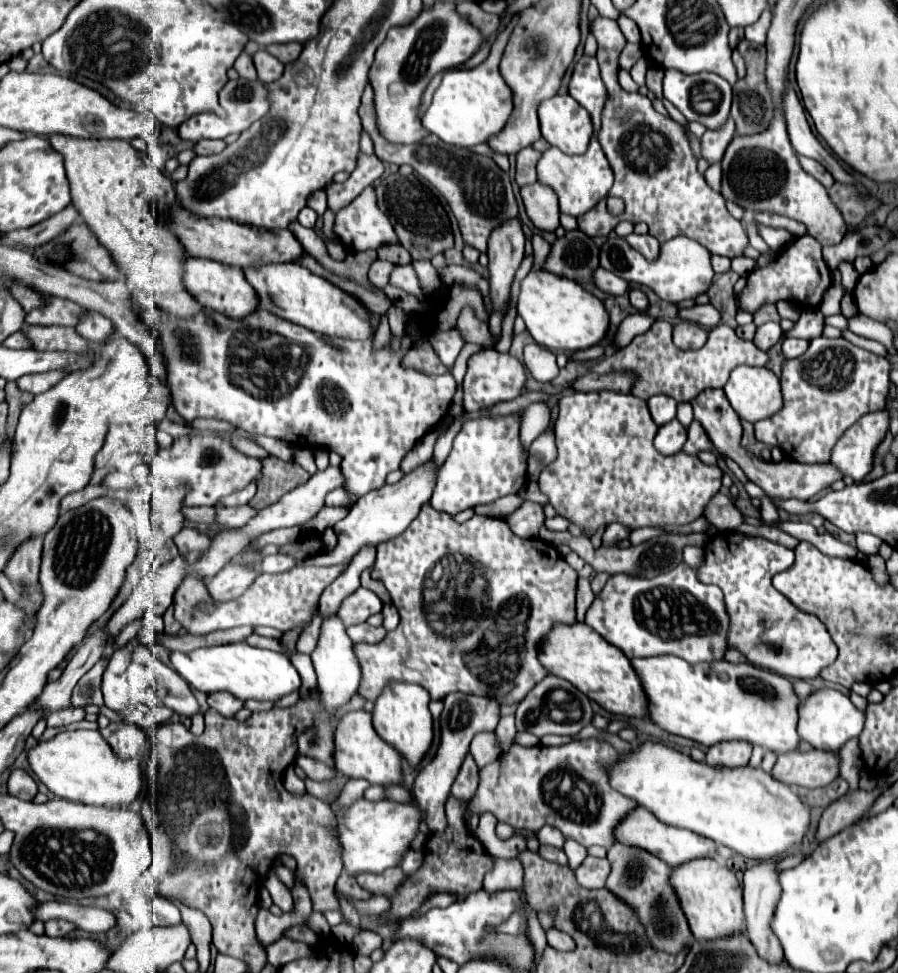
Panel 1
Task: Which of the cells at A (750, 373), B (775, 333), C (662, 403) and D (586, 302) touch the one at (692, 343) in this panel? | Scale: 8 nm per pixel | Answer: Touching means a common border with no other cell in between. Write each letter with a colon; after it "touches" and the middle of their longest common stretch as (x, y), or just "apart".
A: apart
B: apart
C: apart
D: apart

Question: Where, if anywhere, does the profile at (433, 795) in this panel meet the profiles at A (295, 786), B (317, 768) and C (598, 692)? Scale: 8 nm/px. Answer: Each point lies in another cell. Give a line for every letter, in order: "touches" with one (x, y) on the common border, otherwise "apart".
A: apart
B: apart
C: apart

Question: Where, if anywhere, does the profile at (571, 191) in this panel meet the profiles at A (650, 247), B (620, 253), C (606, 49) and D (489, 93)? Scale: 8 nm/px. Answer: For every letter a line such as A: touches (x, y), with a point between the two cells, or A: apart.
A: apart
B: apart
C: touches (608, 162)
D: apart

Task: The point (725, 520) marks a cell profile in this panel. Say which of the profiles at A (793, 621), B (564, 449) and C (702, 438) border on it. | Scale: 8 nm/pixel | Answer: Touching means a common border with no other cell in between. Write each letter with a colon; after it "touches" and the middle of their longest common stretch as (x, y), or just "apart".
A: touches (726, 529)
B: touches (709, 500)
C: apart

